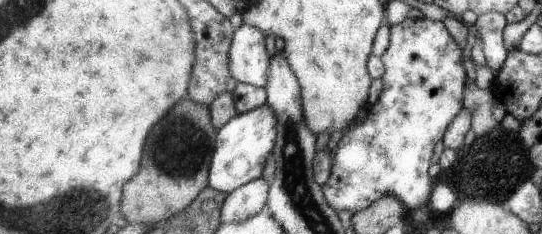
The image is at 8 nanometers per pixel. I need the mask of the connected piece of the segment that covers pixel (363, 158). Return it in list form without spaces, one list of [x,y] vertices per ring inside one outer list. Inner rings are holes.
[[[406,17],[400,23],[388,26],[389,45],[379,56],[384,72],[380,77],[382,90],[378,101],[369,107],[361,125],[350,124],[331,156],[330,174],[321,186],[325,201],[335,211],[363,210],[383,194],[396,196],[412,211],[427,204],[432,191],[432,178],[428,174],[431,143],[439,141],[461,109],[461,91],[465,85],[465,69],[461,63],[461,51],[447,33],[442,21],[428,18]]]

